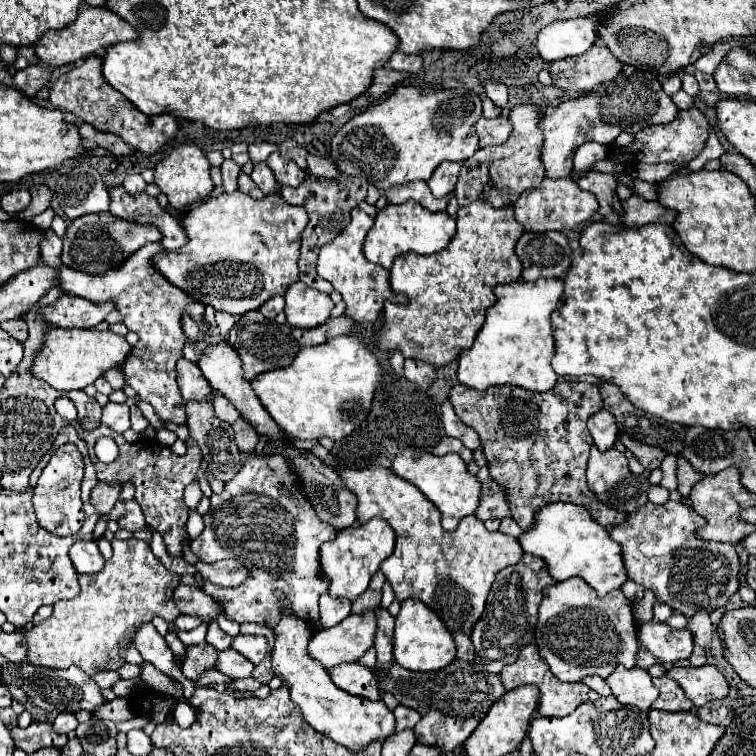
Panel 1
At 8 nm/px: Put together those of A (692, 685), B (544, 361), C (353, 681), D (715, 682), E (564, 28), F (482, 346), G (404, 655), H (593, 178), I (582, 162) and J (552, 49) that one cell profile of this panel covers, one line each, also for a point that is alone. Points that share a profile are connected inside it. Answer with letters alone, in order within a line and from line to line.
A D
B F
C
E J
G
H
I

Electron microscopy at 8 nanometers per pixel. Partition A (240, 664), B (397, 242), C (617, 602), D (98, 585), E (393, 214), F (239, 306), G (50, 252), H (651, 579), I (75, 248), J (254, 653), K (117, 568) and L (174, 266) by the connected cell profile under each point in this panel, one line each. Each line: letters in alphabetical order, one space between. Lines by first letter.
A
B E
C
D K
F L
G
H
I
J

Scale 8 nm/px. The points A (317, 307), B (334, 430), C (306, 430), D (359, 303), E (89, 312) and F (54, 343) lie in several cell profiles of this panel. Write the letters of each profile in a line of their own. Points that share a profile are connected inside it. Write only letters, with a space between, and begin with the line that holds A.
A
B C
D
E
F

